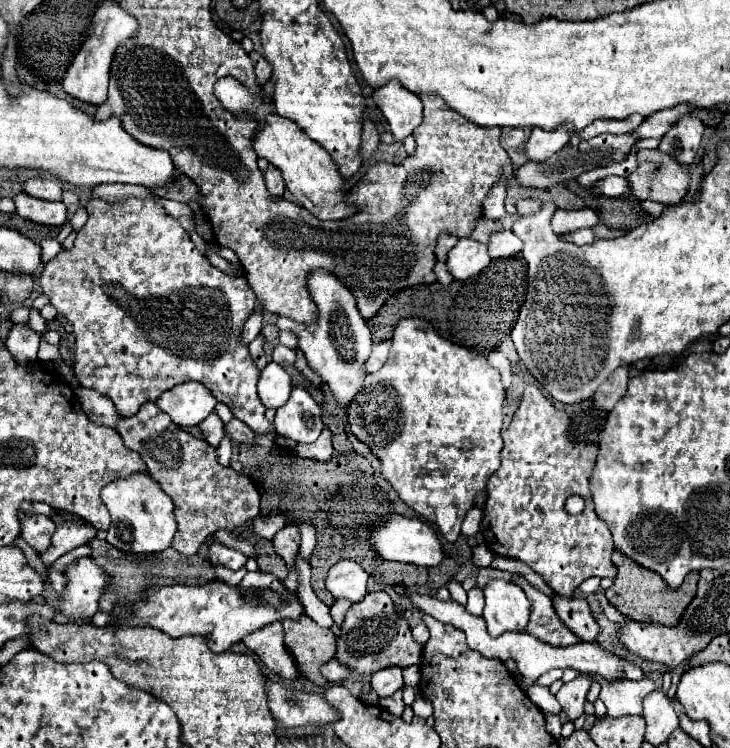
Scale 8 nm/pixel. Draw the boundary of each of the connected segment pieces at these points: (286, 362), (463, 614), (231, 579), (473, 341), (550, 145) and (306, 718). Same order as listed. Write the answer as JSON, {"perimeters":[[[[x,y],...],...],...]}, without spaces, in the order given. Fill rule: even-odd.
{"perimeters":[[[[278,344],[278,346],[274,348],[272,360],[278,362],[280,366],[290,366],[290,364],[294,364],[294,360],[296,360],[296,348],[286,348],[286,346]]],[[[396,584],[394,586],[396,594],[398,596],[406,596],[416,608],[420,608],[424,614],[436,618],[438,622],[444,622],[444,624],[452,624],[456,628],[460,628],[464,634],[466,634],[466,640],[468,640],[468,646],[476,652],[480,652],[482,656],[486,658],[498,658],[498,660],[508,660],[508,658],[514,658],[516,660],[516,666],[518,670],[524,674],[524,680],[522,680],[522,688],[528,690],[546,670],[550,668],[572,668],[580,674],[590,674],[590,676],[600,676],[604,678],[606,682],[618,682],[618,680],[640,680],[644,676],[644,672],[640,670],[640,666],[636,666],[634,662],[626,660],[624,656],[600,646],[598,642],[580,642],[580,644],[574,644],[574,646],[566,646],[566,648],[556,648],[556,646],[550,646],[542,640],[536,640],[534,636],[526,634],[526,632],[504,632],[500,634],[498,638],[492,638],[486,630],[486,622],[482,616],[472,616],[462,604],[454,602],[454,600],[438,600],[434,596],[424,596],[424,594],[416,594],[416,592],[410,592],[406,590],[404,586]]],[[[216,566],[216,572],[220,572],[220,576],[224,576],[224,582],[226,582],[226,584],[230,584],[230,586],[238,586],[240,580],[244,578],[244,574],[246,574],[246,568],[240,568],[238,572],[228,572],[228,568],[220,568],[220,566]]],[[[492,260],[492,264],[474,278],[466,282],[454,280],[450,286],[438,282],[430,286],[406,288],[384,302],[374,320],[370,320],[372,340],[384,342],[392,338],[392,330],[402,318],[422,318],[428,320],[434,330],[450,342],[476,350],[480,354],[490,354],[498,346],[498,330],[510,336],[512,324],[516,324],[516,312],[524,304],[524,292],[528,292],[528,282],[524,280],[522,262],[516,260]]],[[[560,124],[554,130],[534,128],[526,144],[526,156],[532,162],[546,162],[556,150],[564,148],[570,142],[572,130],[572,124]]],[[[266,676],[266,696],[270,712],[278,728],[298,728],[298,726],[322,726],[336,722],[340,714],[332,708],[320,694],[302,692],[286,688]]]]}

